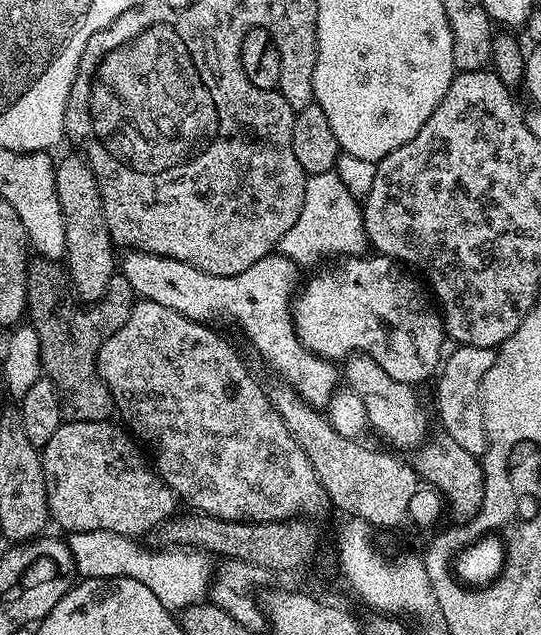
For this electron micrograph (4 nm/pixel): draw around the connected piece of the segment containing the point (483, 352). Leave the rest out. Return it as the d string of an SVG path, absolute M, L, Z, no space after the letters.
M457 346L444 359L437 381L437 408L441 428L455 444L478 456L484 455L488 446L486 418L483 416L482 380L497 360L494 349Z

